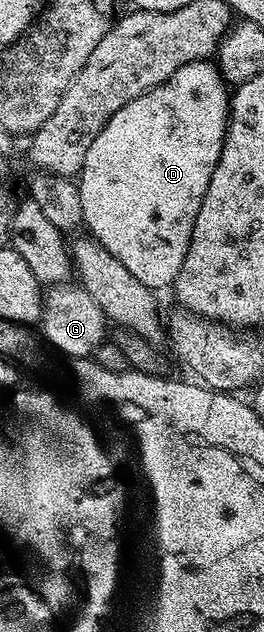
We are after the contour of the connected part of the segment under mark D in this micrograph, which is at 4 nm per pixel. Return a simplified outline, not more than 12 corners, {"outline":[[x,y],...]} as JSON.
{"outline":[[207,59],[90,142],[83,227],[175,285],[228,129]]}

